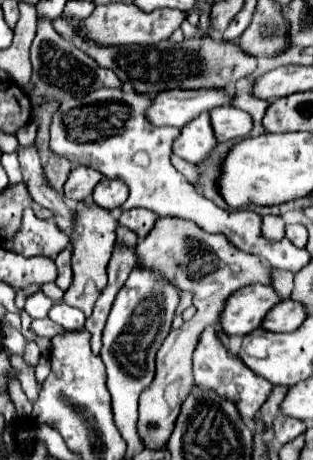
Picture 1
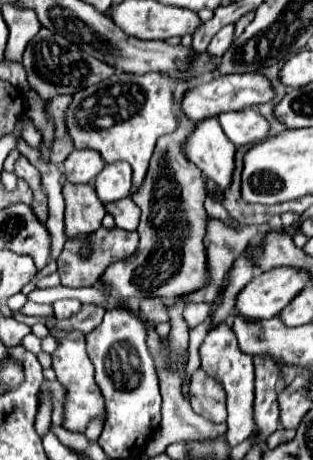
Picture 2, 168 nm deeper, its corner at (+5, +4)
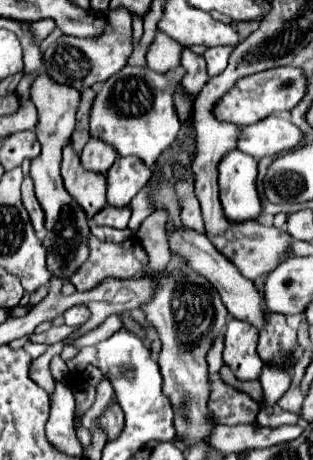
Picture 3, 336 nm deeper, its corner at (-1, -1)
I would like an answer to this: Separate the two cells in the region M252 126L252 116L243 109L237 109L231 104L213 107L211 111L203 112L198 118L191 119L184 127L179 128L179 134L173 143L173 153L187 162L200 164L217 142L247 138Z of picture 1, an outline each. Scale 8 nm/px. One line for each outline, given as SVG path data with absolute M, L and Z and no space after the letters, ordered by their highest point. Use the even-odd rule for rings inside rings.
M231 104L213 107L209 117L217 142L247 138L253 126L252 116Z
M203 112L179 128L173 143L173 153L187 162L200 164L216 144L209 112Z

